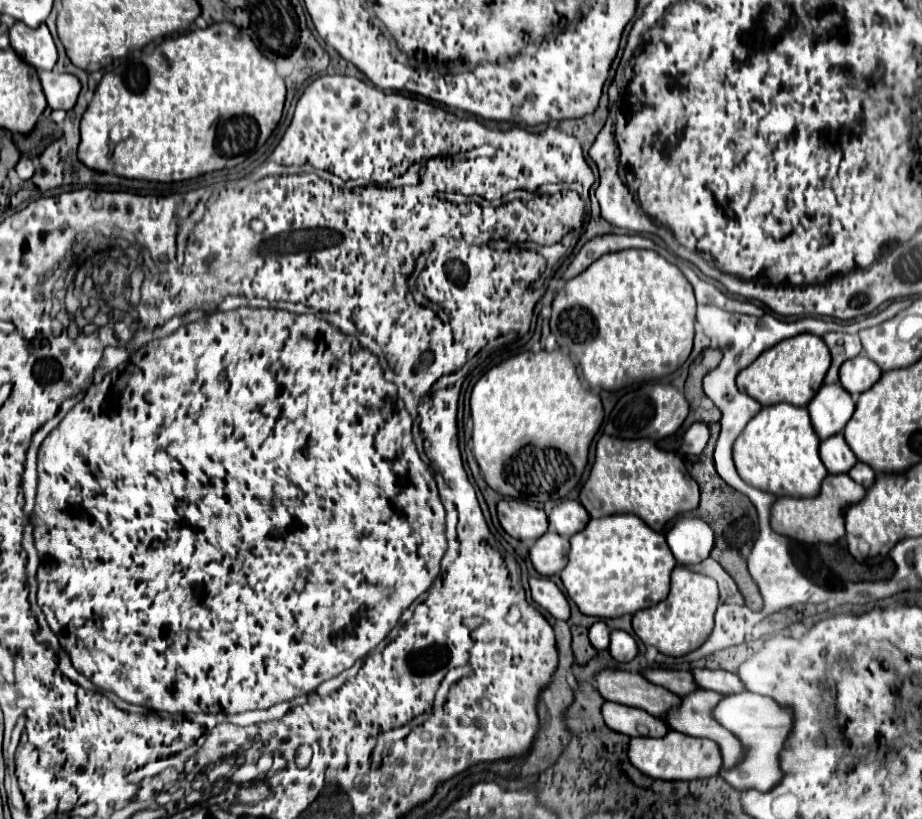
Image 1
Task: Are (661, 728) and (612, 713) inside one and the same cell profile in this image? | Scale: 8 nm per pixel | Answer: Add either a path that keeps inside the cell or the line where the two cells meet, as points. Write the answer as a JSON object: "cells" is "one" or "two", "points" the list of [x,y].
{"cells":"one","points":[[636,717]]}

